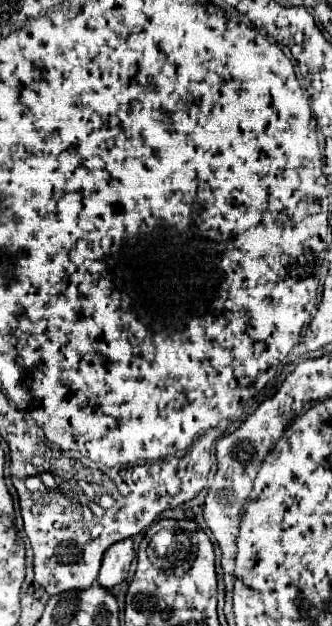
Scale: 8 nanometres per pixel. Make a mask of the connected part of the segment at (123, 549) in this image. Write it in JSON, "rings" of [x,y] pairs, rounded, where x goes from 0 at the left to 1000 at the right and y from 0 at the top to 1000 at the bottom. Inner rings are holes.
{"rings":[[[377,859],[328,872],[310,888],[310,901],[304,901],[292,930],[316,933],[316,939],[340,939],[346,933],[364,933],[383,923],[401,891],[407,891],[407,879],[401,879],[395,859]]]}

